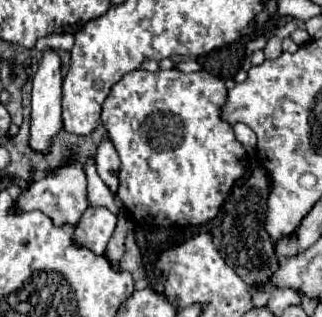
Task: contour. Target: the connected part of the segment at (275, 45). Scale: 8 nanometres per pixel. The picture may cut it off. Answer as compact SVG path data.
M272 36L272 38L268 40L266 48L264 48L264 56L266 56L266 58L278 58L280 54L282 54L282 40L276 38L276 36Z

